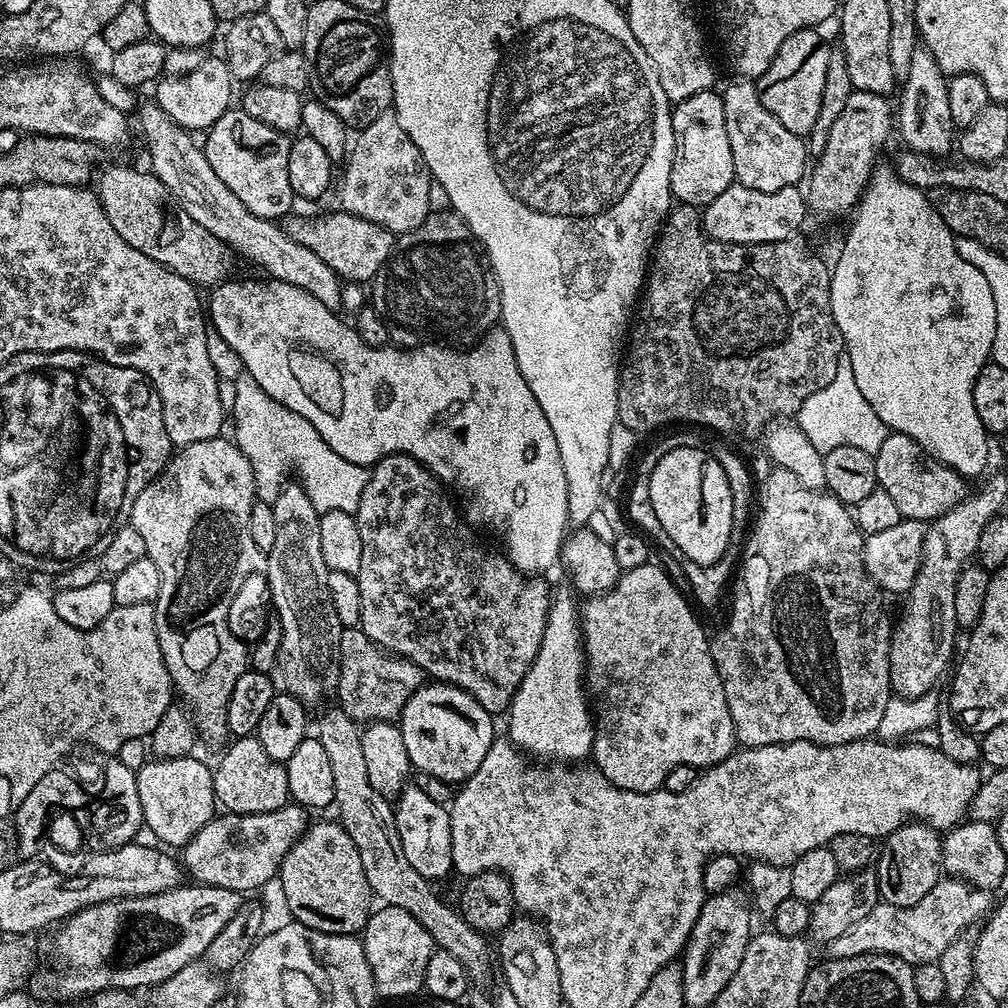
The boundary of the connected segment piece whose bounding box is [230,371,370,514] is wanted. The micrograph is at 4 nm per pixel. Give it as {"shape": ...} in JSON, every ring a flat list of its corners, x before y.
{"shape":[[245,371,239,375,234,382,232,404,230,400,230,422,234,424,232,438,250,462,257,499,264,504,274,503,289,479,288,474,297,470,297,479,304,485,308,497,315,499,316,488,324,488,325,509,337,508,355,514,358,502,362,502,362,490,368,485,369,469,362,464,346,462,346,458,334,454,323,438,312,436,314,426,306,418,270,398,253,375]]}

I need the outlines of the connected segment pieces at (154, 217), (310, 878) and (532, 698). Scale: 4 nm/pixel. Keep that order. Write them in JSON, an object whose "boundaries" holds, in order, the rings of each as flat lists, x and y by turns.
{"boundaries":[[[116,164,102,172,99,173,98,191,102,210,106,218,110,218,110,226,114,226,114,230,134,246,134,250,142,250,142,254,154,258,154,262,204,290,223,284,233,275,232,249,214,238,210,230,198,226,198,222,194,222,194,218,190,218,190,214,186,214,186,210,173,200,170,190,166,190,163,182,151,171,139,172,136,168]],[[328,820,309,823,305,832,290,846,278,873,280,892,293,921,326,934,354,936,363,933,368,917,374,911,374,897,366,873,362,870,361,855,354,841,339,822]],[[560,592,557,596,555,593,551,597,542,646,506,713,507,739,525,753,545,756,548,762,584,762,592,754,594,716,585,688,578,600,576,604,577,597,568,592]]]}

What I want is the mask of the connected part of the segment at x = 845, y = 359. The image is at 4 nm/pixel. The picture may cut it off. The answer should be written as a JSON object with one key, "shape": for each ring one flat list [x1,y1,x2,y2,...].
{"shape":[[847,354,840,357,838,370,830,383,822,386,818,394,810,394,810,398,802,402,794,420,815,450,822,453,834,450,834,446,858,446,858,450,875,454,882,442,886,442,889,434,882,418,878,418,878,414,874,414,873,408,870,407,870,402,862,398,862,390,858,390,858,382,854,382,854,370]]}

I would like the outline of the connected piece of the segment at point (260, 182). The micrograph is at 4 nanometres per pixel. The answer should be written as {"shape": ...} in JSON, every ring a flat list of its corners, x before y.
{"shape":[[229,110,207,129,204,138,206,162,210,162,214,174,226,182,234,198,238,198,250,214,263,220,279,221,293,211,290,174,286,171,290,140,285,133,266,126,266,122,258,122,258,118,250,118,243,110]]}

